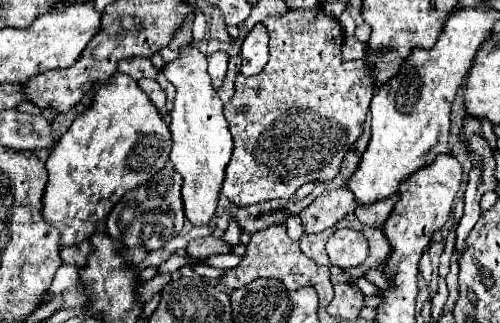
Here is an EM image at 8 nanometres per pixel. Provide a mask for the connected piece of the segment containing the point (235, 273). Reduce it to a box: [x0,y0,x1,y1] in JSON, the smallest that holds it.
[218,223,334,307]

